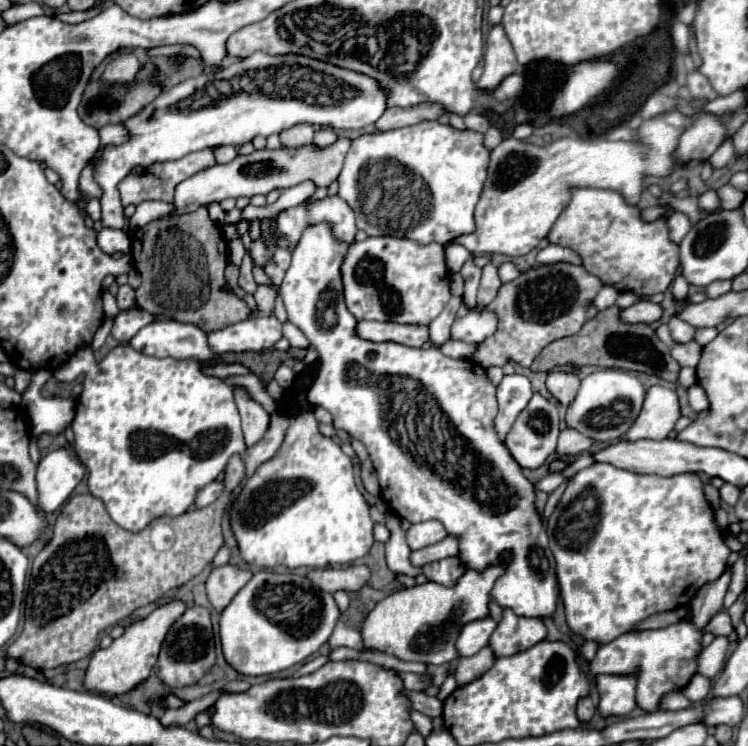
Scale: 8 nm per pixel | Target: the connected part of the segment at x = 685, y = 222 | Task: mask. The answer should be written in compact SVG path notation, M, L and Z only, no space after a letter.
M673 211L673 213L667 217L667 227L669 227L669 239L679 245L681 239L683 239L683 237L689 233L689 229L691 229L691 221L689 221L689 217L687 217L685 213Z

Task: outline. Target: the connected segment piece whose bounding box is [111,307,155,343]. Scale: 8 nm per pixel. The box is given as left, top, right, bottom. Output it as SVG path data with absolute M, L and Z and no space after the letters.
M135 307L135 309L129 309L129 311L121 311L117 317L115 317L115 323L113 323L113 329L111 329L111 335L119 341L119 343L129 343L133 339L133 335L149 325L151 321L155 321L155 317L151 317L151 313Z

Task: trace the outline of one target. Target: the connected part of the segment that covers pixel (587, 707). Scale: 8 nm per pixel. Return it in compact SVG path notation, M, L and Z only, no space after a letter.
M583 697L583 701L579 701L579 705L577 705L577 717L579 717L579 721L581 723L589 723L593 713L595 713L593 699L591 697Z

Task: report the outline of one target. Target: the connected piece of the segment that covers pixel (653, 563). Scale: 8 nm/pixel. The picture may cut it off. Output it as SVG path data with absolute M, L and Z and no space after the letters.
M595 463L583 471L579 471L573 479L569 479L567 489L563 491L559 503L555 505L555 511L551 513L547 521L547 535L549 535L549 545L557 561L557 581L561 587L561 599L565 603L565 615L567 615L567 625L571 627L573 633L583 635L585 639L593 639L597 643L609 643L615 637L629 633L631 629L637 627L639 621L643 621L649 615L661 613L661 611L671 611L681 605L687 605L693 599L693 593L705 585L707 581L715 581L719 573L723 573L725 563L729 559L731 549L725 545L721 531L715 525L713 509L709 507L705 493L703 493L703 481L699 475L679 475L679 477L659 477L659 475L639 475L627 469L613 467L609 463Z

